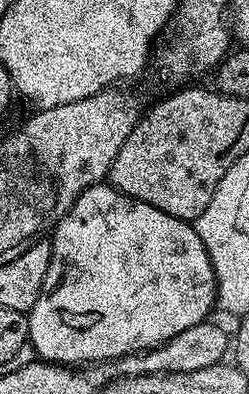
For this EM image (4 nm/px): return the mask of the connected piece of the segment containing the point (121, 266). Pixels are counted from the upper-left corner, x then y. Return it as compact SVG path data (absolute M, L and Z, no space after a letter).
M108 182L94 184L91 188L85 188L76 198L76 202L66 212L64 219L59 220L52 229L50 241L50 261L48 262L48 274L44 274L44 286L40 298L36 298L36 306L28 313L30 322L29 347L35 348L37 359L44 360L48 364L59 366L94 366L99 362L113 362L122 359L123 356L141 354L151 348L158 348L164 342L176 338L176 334L189 330L191 326L207 323L210 311L215 311L218 298L218 287L214 277L214 267L208 258L208 250L204 250L204 242L200 242L200 234L197 227L189 220L177 220L172 214L164 214L164 210L156 210L148 202L133 200L126 196Z

